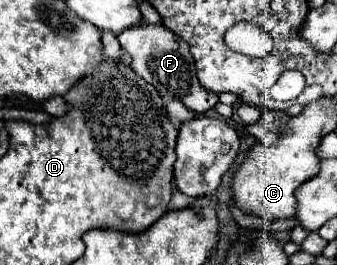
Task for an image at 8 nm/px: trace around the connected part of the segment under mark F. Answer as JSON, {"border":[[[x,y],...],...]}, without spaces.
{"border":[[[140,25],[140,27],[126,29],[118,35],[118,41],[122,49],[130,55],[132,69],[142,79],[146,79],[156,89],[160,89],[162,95],[182,101],[190,111],[196,111],[196,113],[206,113],[218,103],[218,95],[202,89],[202,85],[198,83],[196,67],[194,67],[194,59],[190,55],[188,43],[176,37],[164,25]]]}

